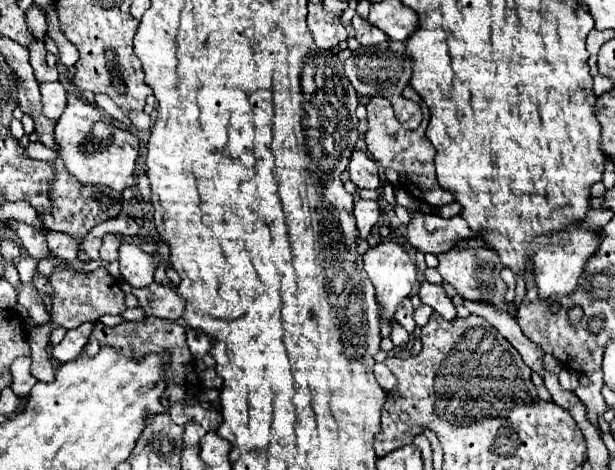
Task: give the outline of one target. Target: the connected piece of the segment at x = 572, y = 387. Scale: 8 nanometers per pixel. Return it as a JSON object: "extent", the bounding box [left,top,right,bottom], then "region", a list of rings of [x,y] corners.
{"extent":[558,369,578,392],"region":[[[562,369],[558,378],[561,386],[568,391],[574,392],[578,387],[578,373],[573,370]]]}

